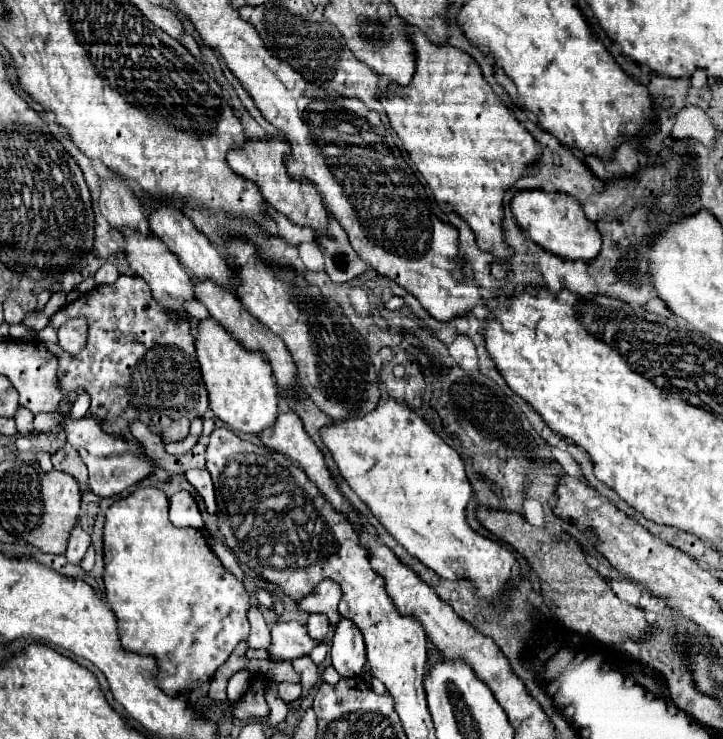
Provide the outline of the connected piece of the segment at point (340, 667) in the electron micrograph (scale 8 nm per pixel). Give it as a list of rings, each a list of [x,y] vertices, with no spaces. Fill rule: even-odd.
[[[340,619],[332,643],[332,667],[342,677],[358,677],[366,665],[366,647],[364,639],[350,619]]]

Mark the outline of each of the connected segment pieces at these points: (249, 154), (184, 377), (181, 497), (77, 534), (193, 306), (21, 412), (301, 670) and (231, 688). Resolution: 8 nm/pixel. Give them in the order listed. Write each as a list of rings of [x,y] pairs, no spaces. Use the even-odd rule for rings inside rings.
[[[278,134],[273,137],[268,136],[264,141],[258,139],[258,141],[248,141],[242,147],[232,147],[226,159],[230,169],[234,169],[244,179],[256,183],[264,201],[272,205],[276,211],[284,213],[292,223],[310,227],[314,231],[324,231],[328,227],[328,215],[326,215],[326,209],[322,207],[322,199],[314,191],[312,183],[306,183],[306,179],[292,179],[288,175],[284,165],[288,151],[290,151],[288,141],[282,134]]]
[[[120,275],[120,277],[116,279],[116,283],[112,283],[112,285],[98,285],[98,287],[92,289],[90,293],[82,293],[74,303],[62,307],[62,309],[50,319],[48,327],[42,329],[42,333],[38,333],[38,335],[40,335],[40,341],[60,359],[60,369],[58,369],[58,373],[60,373],[60,385],[62,385],[62,389],[64,389],[64,391],[78,391],[78,393],[88,391],[90,397],[92,397],[90,415],[96,417],[96,419],[100,419],[100,421],[102,421],[102,427],[104,427],[108,433],[126,435],[126,429],[128,429],[128,423],[130,423],[130,421],[142,421],[142,423],[146,423],[146,425],[158,423],[158,425],[162,427],[162,439],[164,439],[164,443],[182,441],[182,439],[188,435],[188,427],[190,427],[192,419],[202,417],[202,415],[206,413],[206,409],[208,409],[206,387],[204,387],[204,383],[202,383],[202,373],[200,373],[200,367],[198,367],[198,359],[196,359],[196,351],[194,351],[194,337],[192,337],[192,331],[190,331],[188,319],[170,319],[170,315],[166,315],[166,309],[164,309],[164,307],[158,307],[158,303],[154,303],[154,297],[152,297],[152,293],[150,293],[148,283],[146,283],[144,279],[140,279],[140,277]],[[74,317],[84,317],[84,319],[88,321],[88,325],[90,325],[90,327],[88,327],[88,343],[86,343],[86,347],[84,347],[78,355],[66,353],[66,351],[58,345],[58,337],[56,337],[56,329],[58,329],[62,323],[66,323],[68,319],[74,319]]]
[[[178,491],[170,497],[170,521],[176,527],[202,529],[202,515],[194,497],[188,491]]]
[[[74,525],[74,531],[70,531],[70,541],[68,541],[68,549],[66,549],[66,559],[68,559],[70,563],[80,563],[80,559],[84,557],[88,545],[90,545],[90,535],[88,535],[80,525]]]
[[[198,300],[187,303],[185,305],[185,310],[189,315],[191,315],[192,317],[198,320],[210,316],[206,307],[204,307],[204,305],[202,305],[202,303],[200,303],[200,301]]]
[[[20,407],[20,409],[16,411],[14,419],[16,419],[16,427],[18,427],[18,433],[20,433],[20,435],[30,435],[30,433],[34,431],[34,425],[32,425],[34,415],[32,415],[28,409],[22,409],[22,407]]]
[[[300,657],[300,659],[294,659],[292,661],[292,667],[294,671],[300,675],[300,683],[302,684],[302,694],[298,700],[293,703],[296,710],[301,707],[302,701],[312,693],[314,685],[318,683],[318,667],[314,665],[314,661],[310,657]]]
[[[238,671],[230,681],[228,681],[228,701],[238,701],[244,689],[248,689],[252,673],[248,671]]]

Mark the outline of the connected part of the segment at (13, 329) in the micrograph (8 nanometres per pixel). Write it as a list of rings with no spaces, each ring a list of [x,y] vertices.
[[[17,324],[10,326],[9,336],[11,339],[20,339],[22,341],[33,341],[35,340],[35,334],[30,333],[30,330],[23,324]]]

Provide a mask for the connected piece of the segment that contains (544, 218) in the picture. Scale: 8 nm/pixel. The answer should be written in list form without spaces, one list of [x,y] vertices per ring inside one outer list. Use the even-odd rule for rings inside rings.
[[[522,191],[512,199],[512,213],[524,233],[528,233],[544,251],[570,261],[592,261],[598,257],[602,239],[596,225],[586,219],[582,205],[574,197],[564,193]]]

